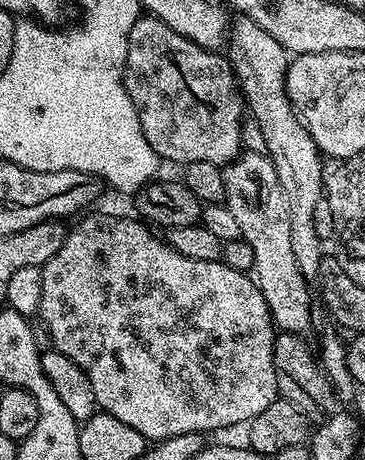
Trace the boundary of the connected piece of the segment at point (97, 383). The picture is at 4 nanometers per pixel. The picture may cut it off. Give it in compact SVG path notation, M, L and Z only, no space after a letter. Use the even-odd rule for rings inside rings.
M90 215L87 219L79 218L78 224L71 226L66 232L66 240L57 250L56 255L41 266L43 284L41 286L40 303L37 314L42 323L50 330L53 350L64 353L92 381L92 393L96 393L99 408L105 414L116 417L116 421L124 421L136 429L148 441L157 441L176 437L180 433L201 431L218 431L221 427L234 427L237 423L249 424L256 413L264 413L268 405L279 398L278 374L274 368L274 337L276 328L268 305L258 289L257 282L246 273L232 269L219 261L196 261L192 257L184 257L184 253L176 253L165 238L153 235L145 222L134 219L121 219L118 215Z

